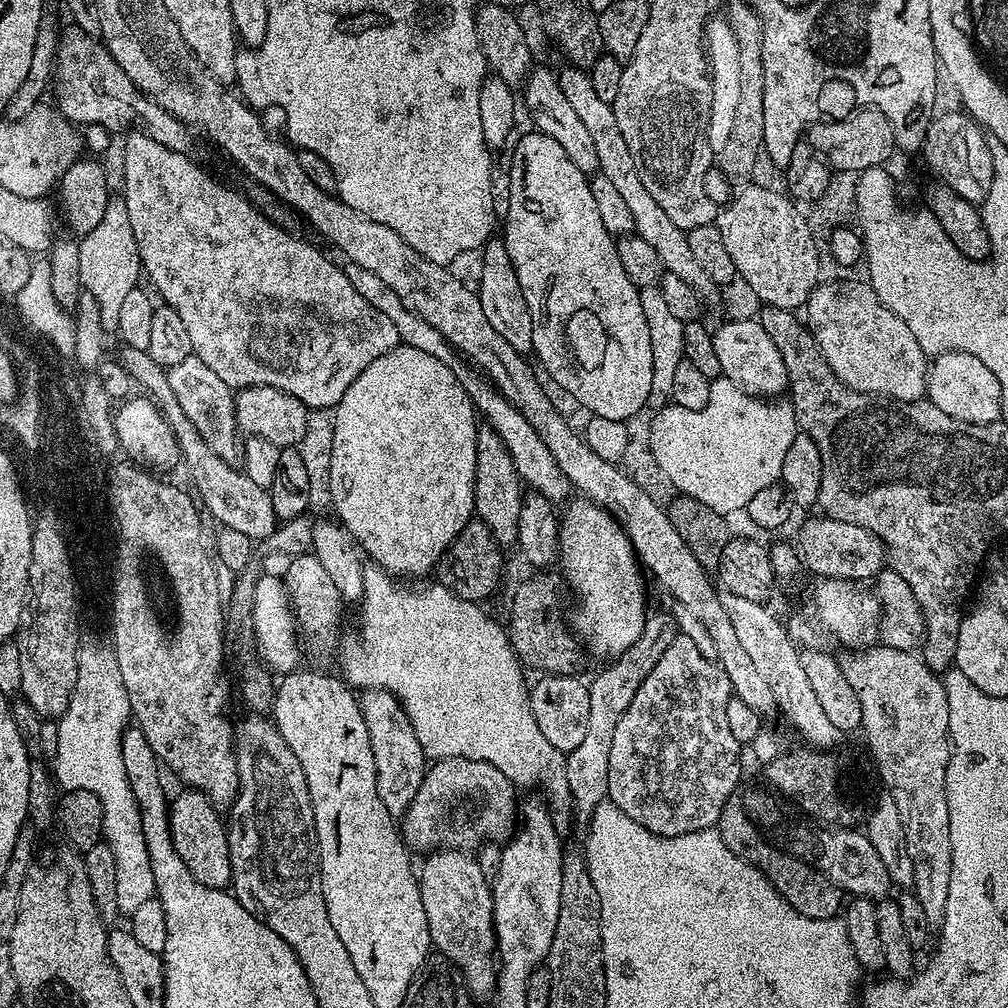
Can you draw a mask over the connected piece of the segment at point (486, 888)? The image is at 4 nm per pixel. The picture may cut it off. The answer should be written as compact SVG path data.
M436 850L423 860L418 879L432 948L464 975L473 997L491 997L496 990L498 961L490 882L482 876L477 857L464 850Z

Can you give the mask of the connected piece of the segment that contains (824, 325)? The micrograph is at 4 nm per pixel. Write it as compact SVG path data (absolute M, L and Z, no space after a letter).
M863 279L860 280L828 280L826 282L824 280L817 284L806 303L806 311L808 310L806 323L808 327L812 329L812 337L818 342L818 346L830 366L830 370L834 370L834 374L843 384L859 392L870 392L874 396L883 396L890 400L925 399L930 364L926 359L926 353L922 350L922 346L918 346L918 338L914 338L914 334L910 334L910 326L906 326L906 322L902 322L902 318L898 318L898 314L894 314L894 310L890 310L880 301L878 294L874 294L871 284L865 282Z

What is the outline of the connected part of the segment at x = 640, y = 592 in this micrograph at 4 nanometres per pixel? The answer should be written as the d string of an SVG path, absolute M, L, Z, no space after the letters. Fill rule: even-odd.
M576 499L567 501L568 509L558 520L558 567L564 571L576 599L572 616L570 612L572 631L587 651L589 648L601 662L608 662L623 654L643 632L645 573L630 538L615 515L592 500Z

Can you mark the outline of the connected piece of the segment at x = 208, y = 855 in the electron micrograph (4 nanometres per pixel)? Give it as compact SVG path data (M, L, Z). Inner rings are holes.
M184 790L180 797L170 804L168 821L169 835L174 842L174 850L178 850L178 858L186 862L186 870L202 882L202 886L227 889L232 882L230 866L230 846L228 845L228 829L225 817L215 806L195 790Z

